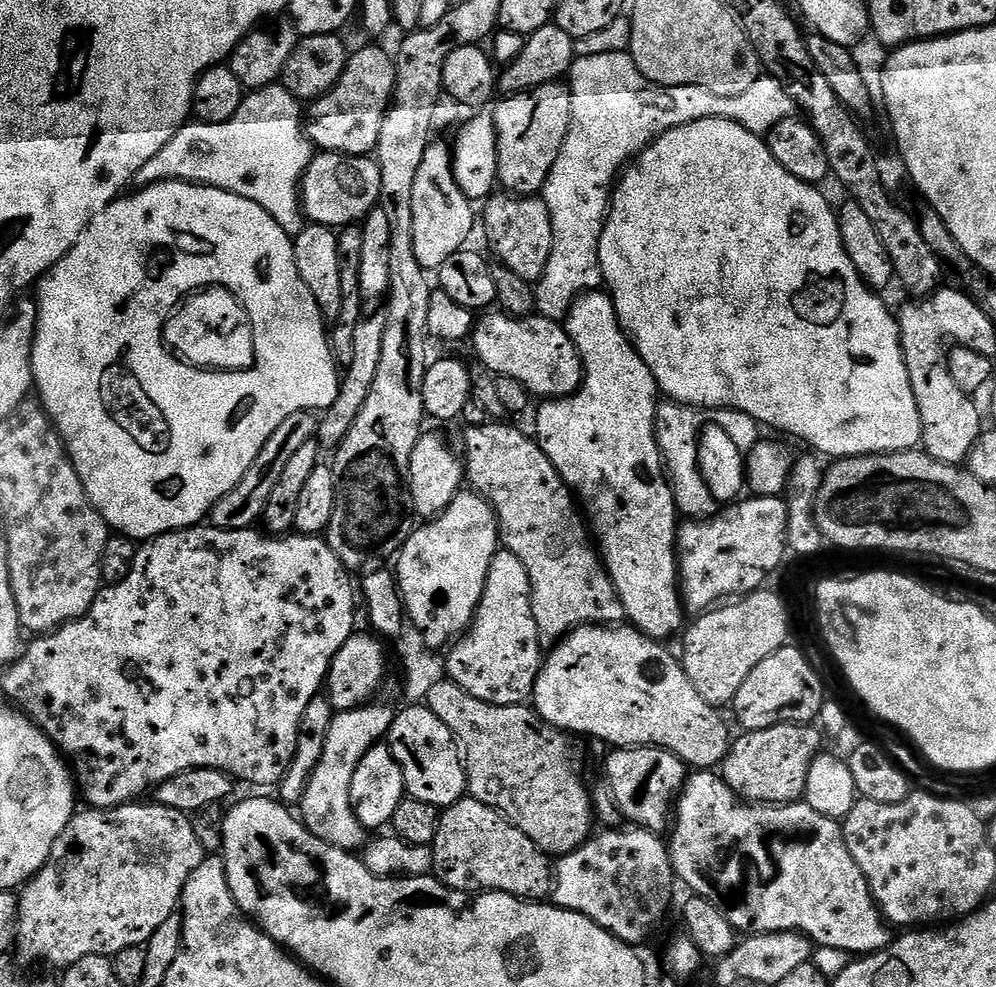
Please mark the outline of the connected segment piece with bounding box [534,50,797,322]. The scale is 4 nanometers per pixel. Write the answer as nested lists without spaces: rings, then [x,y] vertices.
[[[631,51],[624,52],[600,52],[597,56],[584,56],[572,61],[572,70],[570,73],[570,87],[572,90],[572,125],[568,131],[566,142],[562,146],[562,150],[558,154],[558,162],[554,162],[554,170],[550,170],[548,181],[544,184],[542,199],[546,202],[546,206],[550,210],[550,222],[552,223],[552,253],[550,254],[550,262],[548,268],[544,272],[544,279],[539,281],[538,287],[535,289],[534,295],[536,298],[535,311],[539,315],[544,316],[548,320],[557,322],[563,321],[568,315],[568,311],[572,308],[572,304],[579,296],[585,292],[595,292],[601,287],[604,271],[600,265],[600,239],[604,233],[604,221],[607,220],[610,211],[612,197],[614,195],[614,185],[617,183],[618,177],[625,171],[626,165],[629,162],[635,161],[640,153],[648,147],[652,141],[658,139],[663,132],[669,132],[675,128],[681,128],[687,124],[694,124],[699,120],[733,120],[741,124],[743,128],[752,132],[754,135],[761,138],[767,137],[772,129],[779,124],[783,124],[797,111],[796,103],[790,98],[790,94],[786,94],[786,90],[773,78],[773,76],[764,74],[760,79],[754,82],[754,86],[750,86],[750,90],[740,97],[724,97],[714,96],[707,92],[704,88],[690,86],[686,88],[673,88],[671,90],[662,88],[658,84],[651,84],[647,78],[638,70],[638,66],[634,62]]]

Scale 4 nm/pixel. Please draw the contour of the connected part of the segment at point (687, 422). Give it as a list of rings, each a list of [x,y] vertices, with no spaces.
[[[672,402],[661,403],[656,409],[656,441],[660,454],[664,457],[672,492],[676,496],[677,513],[696,522],[711,517],[718,508],[712,491],[700,472],[700,416],[699,411],[687,406],[677,406]]]

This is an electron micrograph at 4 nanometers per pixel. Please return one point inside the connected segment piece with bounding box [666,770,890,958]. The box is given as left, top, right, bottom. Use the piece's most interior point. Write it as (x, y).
(778, 868)

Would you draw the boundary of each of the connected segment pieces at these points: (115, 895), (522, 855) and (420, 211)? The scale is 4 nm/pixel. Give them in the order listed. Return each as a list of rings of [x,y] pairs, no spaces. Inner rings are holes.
[[[133,802],[131,804],[121,804],[120,807],[113,808],[111,810],[84,810],[88,812],[83,812],[83,810],[80,810],[75,813],[72,821],[70,821],[66,826],[66,830],[58,838],[56,849],[52,851],[51,858],[45,862],[45,864],[42,866],[42,870],[38,870],[38,874],[36,876],[33,876],[27,884],[23,885],[22,891],[18,896],[20,901],[20,909],[16,915],[16,939],[14,941],[14,952],[17,952],[17,954],[20,955],[26,963],[53,964],[54,967],[60,968],[59,970],[67,970],[68,967],[70,967],[72,964],[76,964],[82,958],[90,958],[91,956],[106,956],[109,958],[114,958],[118,953],[124,952],[127,948],[139,948],[147,945],[149,938],[151,938],[154,932],[158,930],[160,926],[162,926],[162,922],[166,922],[166,918],[177,915],[178,909],[180,908],[180,895],[184,892],[184,887],[190,878],[190,874],[194,870],[198,870],[198,866],[206,859],[206,851],[204,852],[203,846],[200,845],[200,836],[195,832],[194,829],[192,829],[192,824],[190,821],[188,821],[191,819],[189,819],[187,815],[177,814],[169,811],[168,808],[161,808],[159,806],[151,806],[152,808],[146,808],[143,804],[144,803],[142,802]]]
[[[471,798],[460,800],[451,808],[443,809],[436,826],[436,837],[430,845],[432,864],[436,867],[435,879],[445,889],[453,888],[456,892],[472,892],[471,894],[487,894],[501,892],[515,900],[525,902],[544,902],[551,897],[554,887],[554,872],[546,859],[545,853],[535,848],[518,829],[512,827],[494,808],[488,808],[482,802]]]
[[[433,139],[426,150],[426,158],[422,158],[422,167],[414,178],[414,254],[425,270],[439,270],[456,252],[465,247],[472,227],[477,227],[478,216],[472,213],[473,201],[469,200],[455,181],[455,170],[452,168],[453,149]]]

